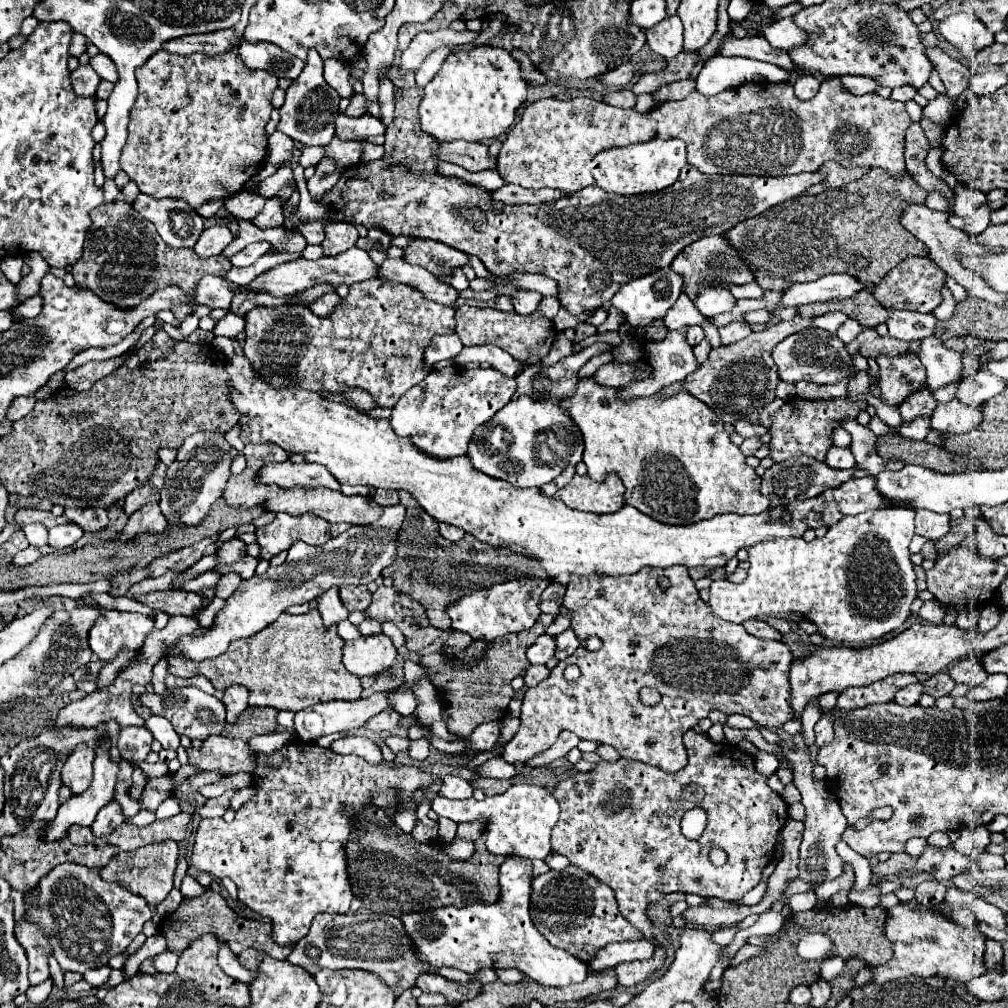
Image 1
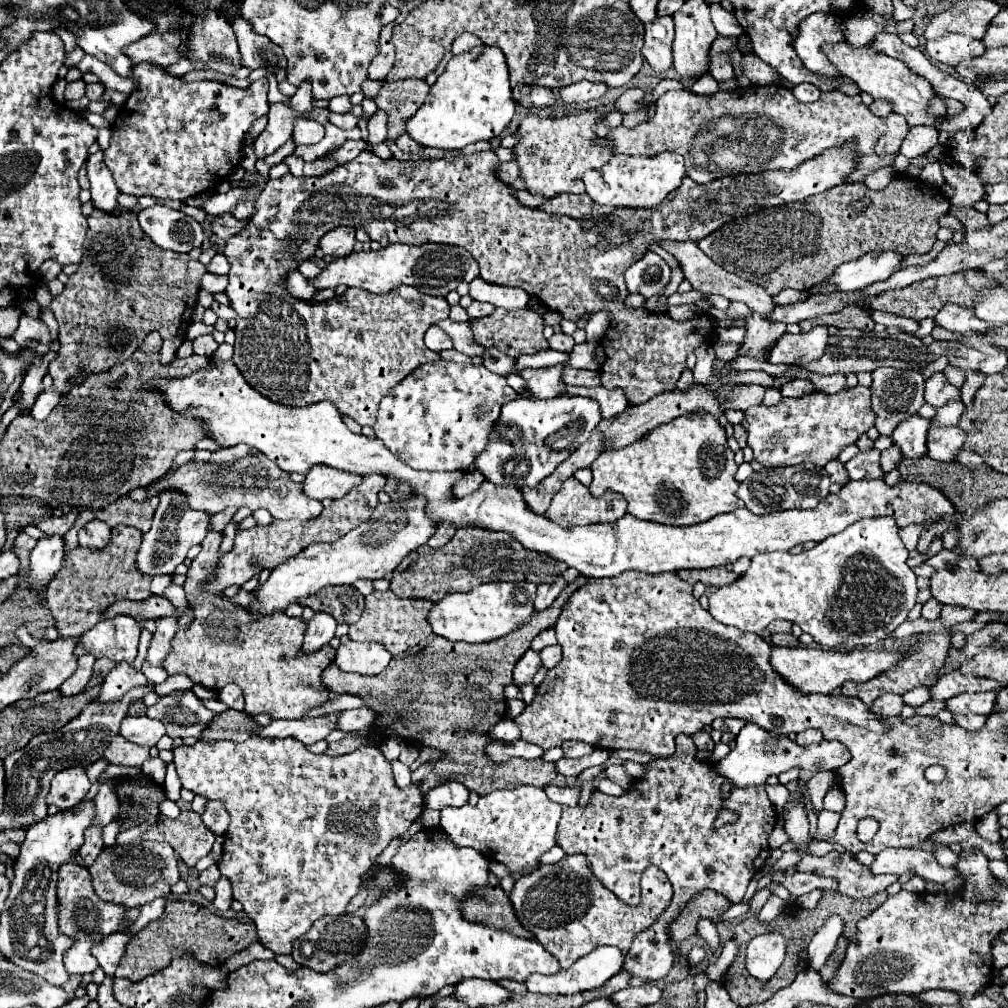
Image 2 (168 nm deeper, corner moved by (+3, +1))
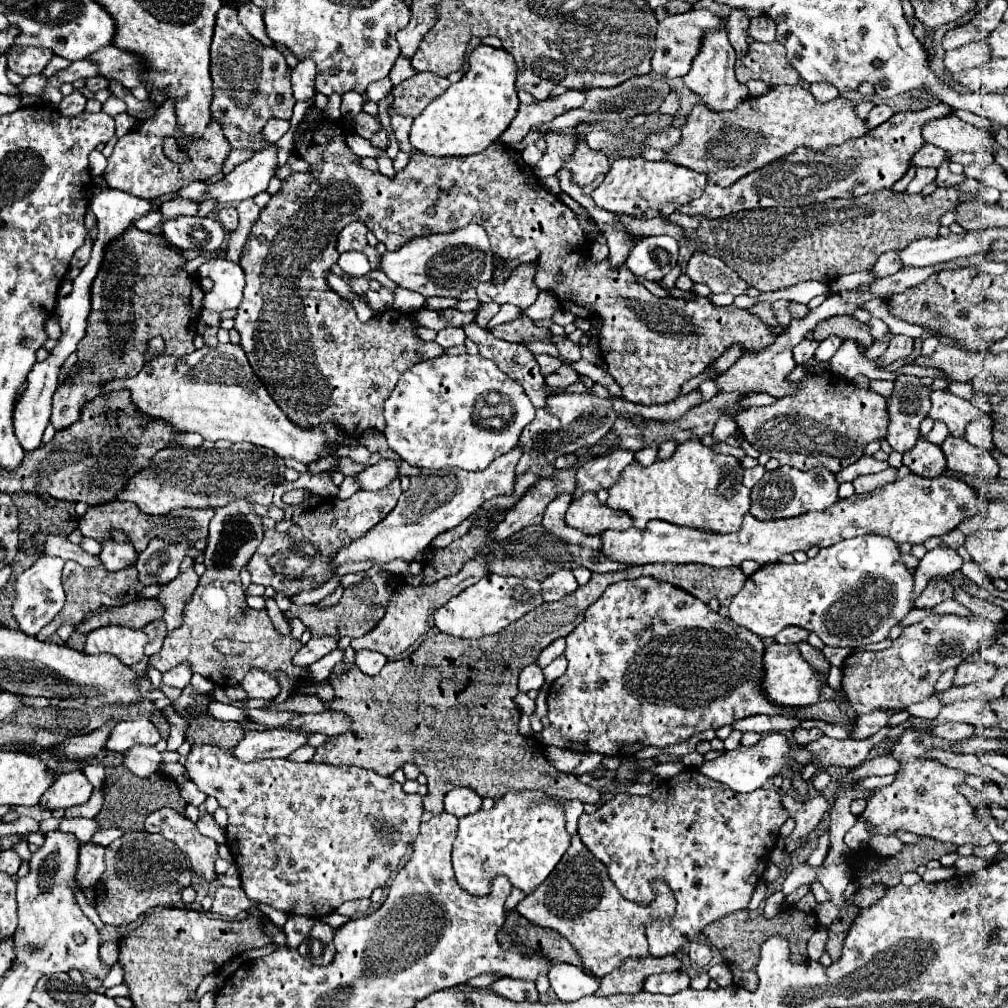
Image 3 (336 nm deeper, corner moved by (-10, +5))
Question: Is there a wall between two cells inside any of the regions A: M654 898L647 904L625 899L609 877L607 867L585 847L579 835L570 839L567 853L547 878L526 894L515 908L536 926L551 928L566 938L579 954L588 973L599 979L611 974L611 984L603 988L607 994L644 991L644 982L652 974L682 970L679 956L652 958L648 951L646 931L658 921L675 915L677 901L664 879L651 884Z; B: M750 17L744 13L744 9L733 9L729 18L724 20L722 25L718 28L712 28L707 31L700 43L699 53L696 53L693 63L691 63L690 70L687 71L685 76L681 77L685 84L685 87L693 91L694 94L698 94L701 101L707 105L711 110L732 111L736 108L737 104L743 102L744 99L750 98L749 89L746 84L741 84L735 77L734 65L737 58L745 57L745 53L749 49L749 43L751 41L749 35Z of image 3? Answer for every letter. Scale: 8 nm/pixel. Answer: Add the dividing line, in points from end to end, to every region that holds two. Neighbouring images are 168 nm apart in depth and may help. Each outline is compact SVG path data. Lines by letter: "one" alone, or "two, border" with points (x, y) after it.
A: two, border (649, 955), (642, 960), (630, 959), (611, 974)
B: two, border (723, 23), (730, 45), (737, 57)

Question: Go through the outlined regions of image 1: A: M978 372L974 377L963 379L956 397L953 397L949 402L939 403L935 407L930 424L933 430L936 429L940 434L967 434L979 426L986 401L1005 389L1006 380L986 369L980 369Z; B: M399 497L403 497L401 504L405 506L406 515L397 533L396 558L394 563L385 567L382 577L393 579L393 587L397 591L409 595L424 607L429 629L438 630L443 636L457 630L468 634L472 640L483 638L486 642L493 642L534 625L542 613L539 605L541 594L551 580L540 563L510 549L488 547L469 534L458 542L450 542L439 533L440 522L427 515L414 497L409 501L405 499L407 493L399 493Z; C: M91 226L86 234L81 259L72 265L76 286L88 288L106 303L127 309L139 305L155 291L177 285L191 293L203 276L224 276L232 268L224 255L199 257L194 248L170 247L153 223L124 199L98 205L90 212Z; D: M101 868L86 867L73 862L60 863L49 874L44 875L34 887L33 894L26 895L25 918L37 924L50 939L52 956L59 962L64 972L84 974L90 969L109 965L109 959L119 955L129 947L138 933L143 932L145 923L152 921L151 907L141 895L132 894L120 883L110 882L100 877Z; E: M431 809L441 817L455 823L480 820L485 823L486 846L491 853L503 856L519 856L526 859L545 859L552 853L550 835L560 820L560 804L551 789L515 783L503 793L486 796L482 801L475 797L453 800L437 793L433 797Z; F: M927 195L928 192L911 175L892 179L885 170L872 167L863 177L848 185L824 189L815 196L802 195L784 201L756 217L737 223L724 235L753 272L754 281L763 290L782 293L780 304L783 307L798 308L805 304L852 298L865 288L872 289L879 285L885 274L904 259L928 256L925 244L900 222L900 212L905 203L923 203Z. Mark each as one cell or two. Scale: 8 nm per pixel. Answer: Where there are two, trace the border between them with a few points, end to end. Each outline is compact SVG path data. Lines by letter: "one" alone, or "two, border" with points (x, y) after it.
A: two, border (956, 395), (967, 404), (976, 405), (980, 402), (985, 402)
B: two, border (549, 580), (536, 576), (516, 577), (455, 599), (447, 606), (452, 629)
C: one
D: one
E: one
F: two, border (866, 287), (851, 274), (840, 272), (828, 273), (813, 280), (794, 283), (782, 293)

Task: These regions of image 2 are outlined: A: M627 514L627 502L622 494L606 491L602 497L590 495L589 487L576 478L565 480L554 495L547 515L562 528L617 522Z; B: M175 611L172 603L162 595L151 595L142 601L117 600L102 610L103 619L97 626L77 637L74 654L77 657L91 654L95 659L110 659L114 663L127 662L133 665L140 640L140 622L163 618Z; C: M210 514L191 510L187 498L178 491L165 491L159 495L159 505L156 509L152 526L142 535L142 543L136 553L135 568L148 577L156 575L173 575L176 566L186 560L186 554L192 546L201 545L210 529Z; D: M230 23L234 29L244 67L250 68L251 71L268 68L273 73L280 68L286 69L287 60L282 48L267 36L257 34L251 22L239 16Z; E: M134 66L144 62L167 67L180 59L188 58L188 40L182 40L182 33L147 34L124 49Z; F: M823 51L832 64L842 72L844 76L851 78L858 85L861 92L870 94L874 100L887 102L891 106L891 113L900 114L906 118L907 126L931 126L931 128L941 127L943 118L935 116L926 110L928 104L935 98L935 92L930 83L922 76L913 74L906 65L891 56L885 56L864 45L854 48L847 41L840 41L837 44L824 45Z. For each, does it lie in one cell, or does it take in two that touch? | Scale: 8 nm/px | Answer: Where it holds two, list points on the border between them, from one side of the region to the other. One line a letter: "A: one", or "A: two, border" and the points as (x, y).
A: one
B: two, border (103, 618), (121, 614), (129, 615), (139, 622)
C: one
D: one
E: one
F: one

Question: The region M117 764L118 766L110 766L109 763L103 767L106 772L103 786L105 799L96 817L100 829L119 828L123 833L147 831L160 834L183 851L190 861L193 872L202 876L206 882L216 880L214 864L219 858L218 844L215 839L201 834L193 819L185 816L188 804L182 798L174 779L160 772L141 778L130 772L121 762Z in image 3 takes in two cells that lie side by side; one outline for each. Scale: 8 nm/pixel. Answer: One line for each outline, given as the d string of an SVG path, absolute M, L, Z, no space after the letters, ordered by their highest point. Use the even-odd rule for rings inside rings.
M121 762L117 764L118 766L110 766L111 763L109 763L103 767L106 772L103 786L105 799L96 817L99 820L100 829L119 828L123 833L144 831L144 821L147 815L164 807L171 807L179 811L179 814L185 815L188 804L182 798L174 779L160 772L141 778L130 772Z
M164 807L147 815L144 831L160 834L173 842L188 857L192 871L206 882L216 880L214 864L219 858L218 844L215 839L201 834L193 819Z

